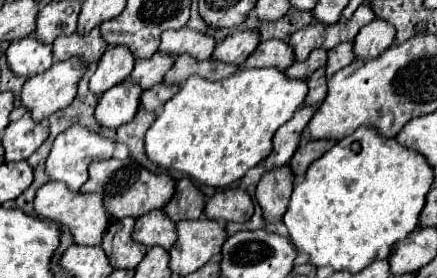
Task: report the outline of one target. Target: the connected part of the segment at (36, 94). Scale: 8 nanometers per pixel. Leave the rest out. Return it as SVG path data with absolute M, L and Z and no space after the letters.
M82 58L56 62L50 70L32 76L22 90L22 106L32 112L36 122L48 118L56 110L66 108L74 96L78 82L86 72Z

